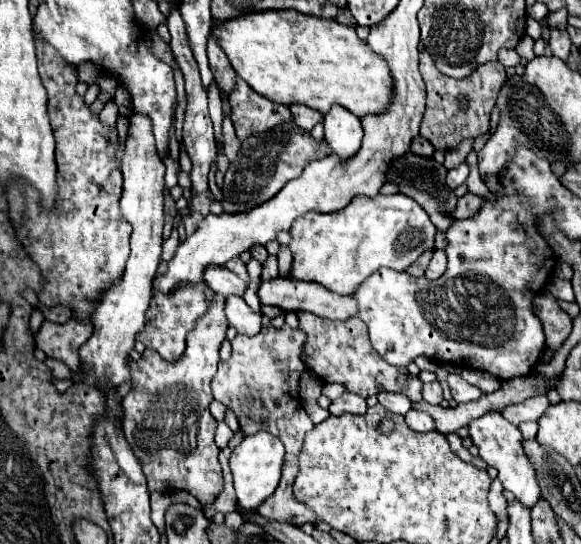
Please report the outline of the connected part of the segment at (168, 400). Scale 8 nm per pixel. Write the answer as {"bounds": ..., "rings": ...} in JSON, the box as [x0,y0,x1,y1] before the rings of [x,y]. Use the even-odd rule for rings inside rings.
{"bounds":[122,295,228,507],"rings":[[[218,295],[214,303],[208,307],[206,315],[196,323],[194,331],[186,337],[186,351],[178,361],[166,361],[158,353],[146,349],[142,353],[140,361],[132,363],[132,389],[130,393],[122,399],[122,431],[132,447],[136,459],[142,465],[142,471],[148,479],[148,491],[188,491],[192,493],[202,507],[212,503],[216,495],[222,491],[222,469],[218,463],[218,453],[220,449],[214,443],[214,431],[216,431],[216,419],[210,415],[208,405],[212,401],[212,391],[210,391],[210,381],[216,373],[218,367],[218,349],[224,341],[224,333],[228,329],[228,321],[224,315],[224,297]],[[174,389],[180,393],[190,393],[190,397],[174,399]]]}

